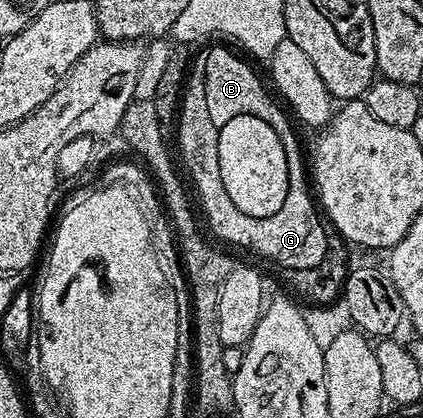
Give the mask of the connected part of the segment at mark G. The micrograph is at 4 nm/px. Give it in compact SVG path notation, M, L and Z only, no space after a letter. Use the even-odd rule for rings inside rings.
M193 64L187 74L178 106L179 121L180 157L184 160L185 169L183 172L186 177L188 172L187 180L190 185L192 180L192 185L196 188L196 197L200 200L199 212L202 217L204 212L213 235L217 237L215 240L225 241L225 243L220 242L225 246L237 245L240 249L249 249L250 252L281 265L284 271L307 271L310 267L318 267L318 263L322 263L324 256L329 253L330 245L328 245L328 233L324 230L325 222L322 220L321 210L310 188L309 170L307 168L304 170L305 150L299 149L296 161L288 165L288 190L281 210L269 217L254 217L244 211L238 211L238 207L230 203L230 195L226 192L226 186L222 184L222 167L218 163L220 126L210 119L210 111L206 108L203 64Z

